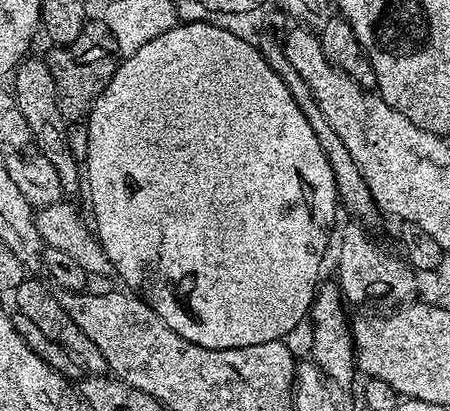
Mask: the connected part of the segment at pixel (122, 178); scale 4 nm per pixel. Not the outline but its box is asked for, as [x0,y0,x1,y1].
[86,21,338,349]

